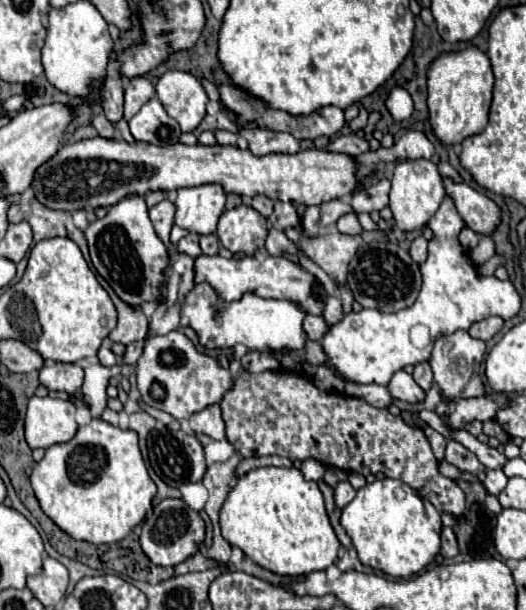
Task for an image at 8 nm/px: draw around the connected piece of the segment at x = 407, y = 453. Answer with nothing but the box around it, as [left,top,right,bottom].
[221,369,465,517]

